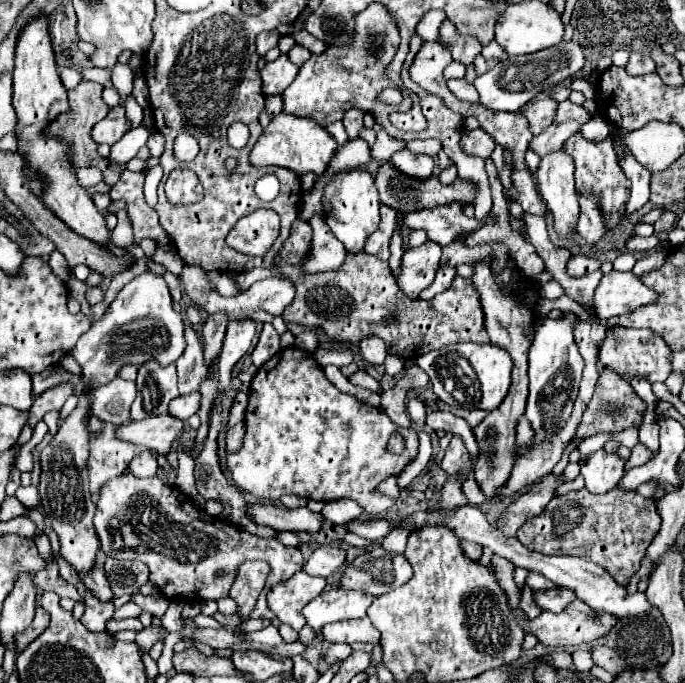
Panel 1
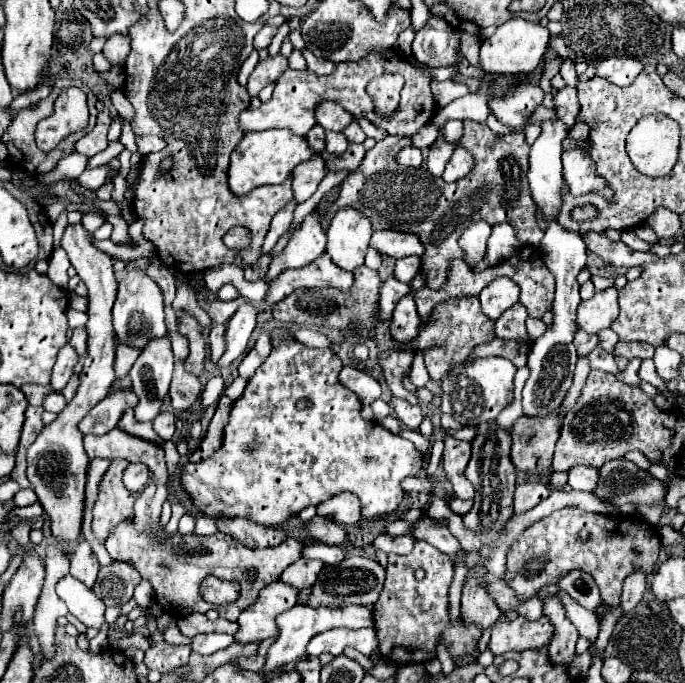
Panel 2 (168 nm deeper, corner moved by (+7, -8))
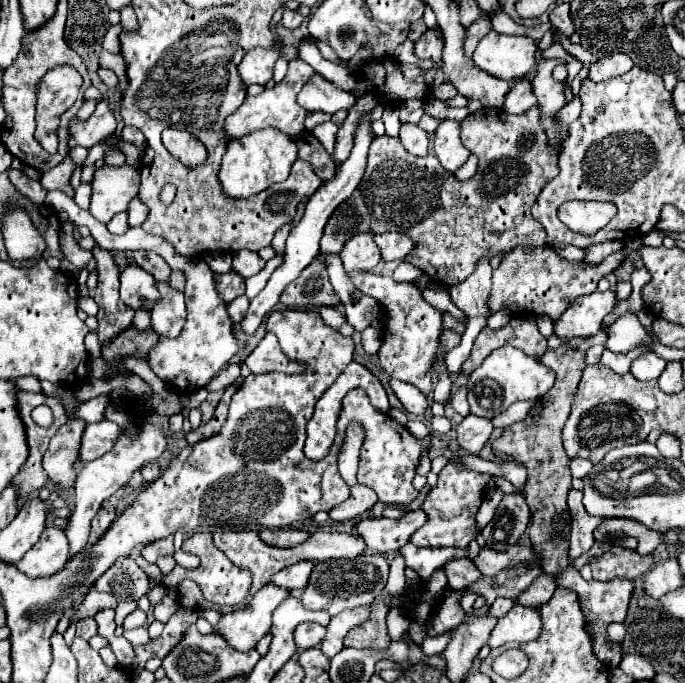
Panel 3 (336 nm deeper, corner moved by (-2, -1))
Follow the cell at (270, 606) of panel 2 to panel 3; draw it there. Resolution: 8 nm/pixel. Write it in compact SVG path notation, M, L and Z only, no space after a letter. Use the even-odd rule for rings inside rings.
M265 585L245 607L221 615L221 621L213 625L213 633L221 635L235 651L255 649L257 641L269 633L275 607L279 607L287 597L287 589Z

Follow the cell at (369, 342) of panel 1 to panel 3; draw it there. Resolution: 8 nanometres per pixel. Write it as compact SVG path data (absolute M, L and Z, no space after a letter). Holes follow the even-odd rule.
M367 327L363 333L361 333L361 343L363 343L363 349L369 354L377 354L379 347L381 347L381 333L373 327Z

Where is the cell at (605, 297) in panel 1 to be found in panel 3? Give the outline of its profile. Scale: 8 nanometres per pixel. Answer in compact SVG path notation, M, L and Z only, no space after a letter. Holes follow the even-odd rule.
M611 289L593 291L581 299L575 299L569 309L563 311L563 315L553 323L555 335L565 343L573 337L595 335L603 317L613 311L615 303L615 293Z

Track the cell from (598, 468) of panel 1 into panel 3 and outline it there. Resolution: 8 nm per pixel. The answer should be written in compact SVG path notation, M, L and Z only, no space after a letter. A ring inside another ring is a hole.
M573 459L571 463L569 463L569 469L571 469L571 475L573 477L585 477L589 471L591 471L591 463L587 461L587 459Z

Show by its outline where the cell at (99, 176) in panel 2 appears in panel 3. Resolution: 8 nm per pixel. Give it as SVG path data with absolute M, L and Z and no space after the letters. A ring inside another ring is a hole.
M81 185L81 187L75 191L73 201L75 201L81 209L87 209L87 207L89 207L89 199L91 199L91 185Z

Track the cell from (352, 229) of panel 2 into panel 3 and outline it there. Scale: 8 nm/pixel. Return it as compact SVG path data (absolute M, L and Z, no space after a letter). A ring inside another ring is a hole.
M361 233L349 239L339 255L345 271L373 271L381 261L379 247L375 245L371 233Z

